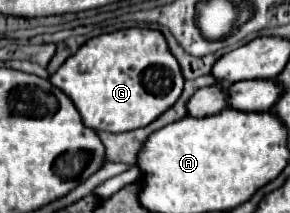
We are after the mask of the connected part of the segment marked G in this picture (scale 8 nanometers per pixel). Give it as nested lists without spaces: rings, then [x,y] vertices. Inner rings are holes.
[[[140,27],[90,39],[50,77],[50,81],[74,101],[88,127],[110,133],[146,127],[176,103],[184,87],[182,69],[170,53],[166,37],[156,29]]]

